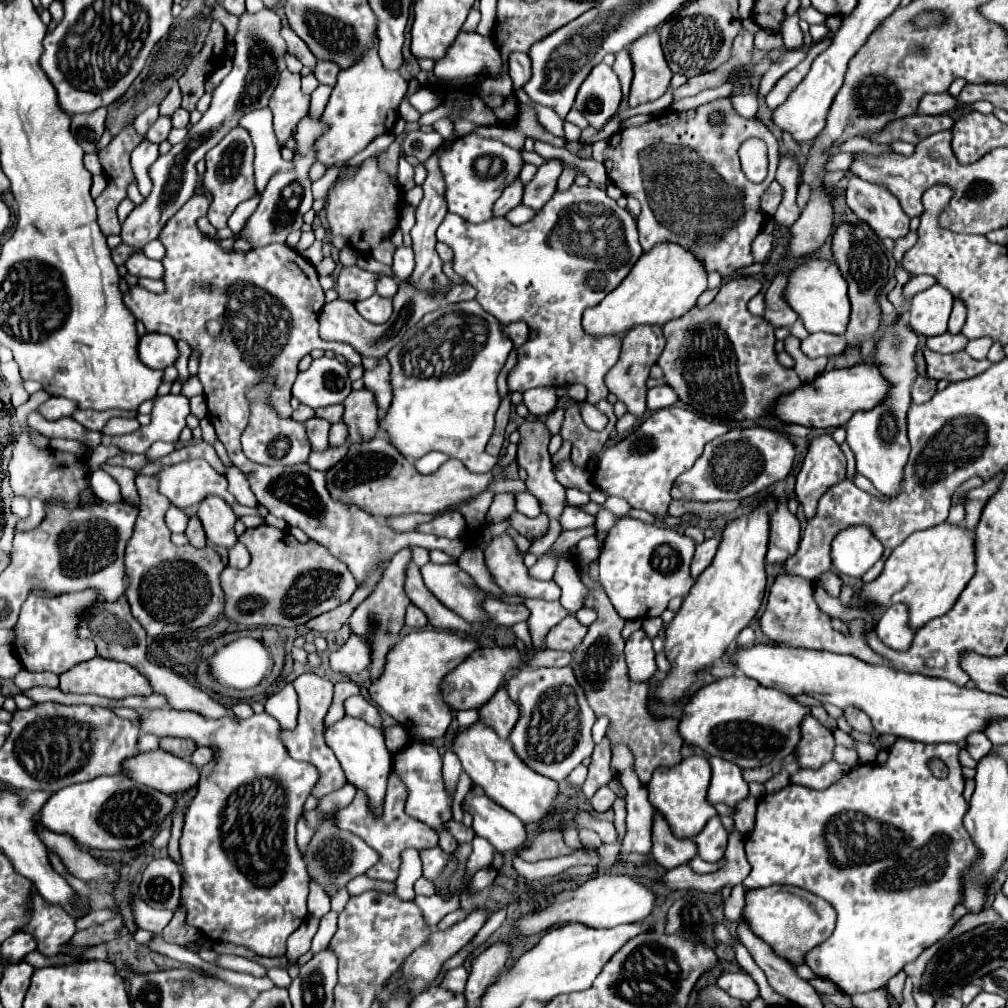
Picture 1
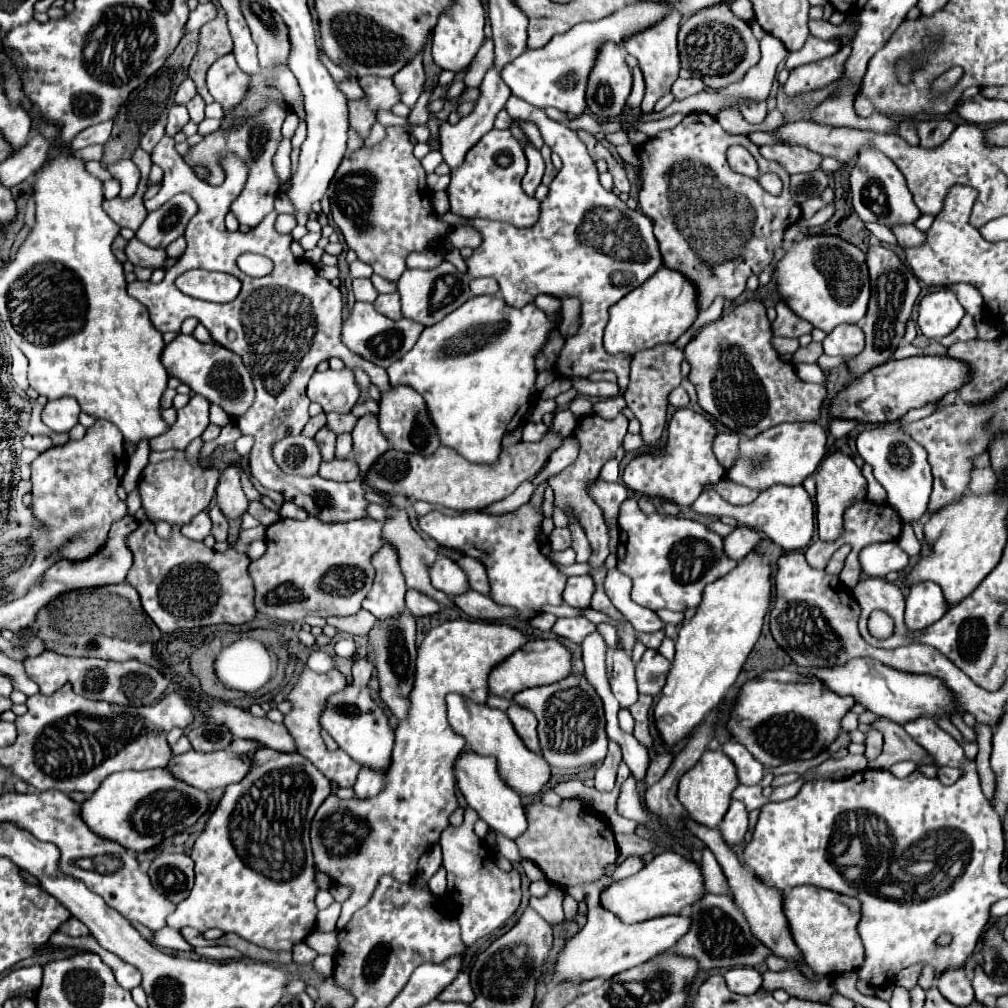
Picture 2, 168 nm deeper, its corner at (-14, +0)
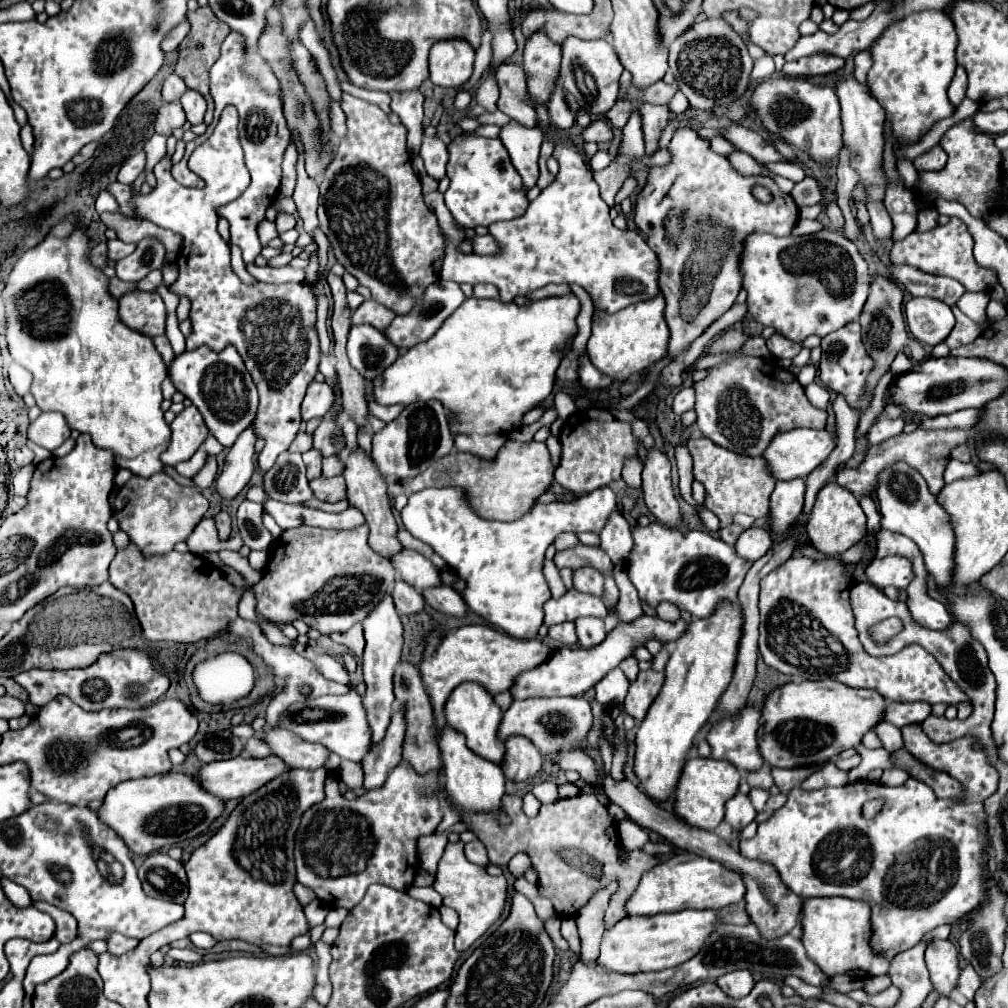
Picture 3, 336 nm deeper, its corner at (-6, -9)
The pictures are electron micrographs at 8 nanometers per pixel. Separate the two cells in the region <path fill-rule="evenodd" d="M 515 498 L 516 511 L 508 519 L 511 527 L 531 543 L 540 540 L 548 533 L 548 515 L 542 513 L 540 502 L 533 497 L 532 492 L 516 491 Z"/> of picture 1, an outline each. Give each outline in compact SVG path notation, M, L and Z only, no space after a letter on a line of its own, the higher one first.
M522 491L515 492L515 510L524 514L524 516L528 516L530 518L537 518L539 514L542 513L540 502L537 501L536 497L533 497L532 492L530 491Z
M514 511L508 520L511 523L511 527L516 529L521 536L525 536L531 543L540 540L548 533L549 518L547 514L541 513L537 518L530 518Z

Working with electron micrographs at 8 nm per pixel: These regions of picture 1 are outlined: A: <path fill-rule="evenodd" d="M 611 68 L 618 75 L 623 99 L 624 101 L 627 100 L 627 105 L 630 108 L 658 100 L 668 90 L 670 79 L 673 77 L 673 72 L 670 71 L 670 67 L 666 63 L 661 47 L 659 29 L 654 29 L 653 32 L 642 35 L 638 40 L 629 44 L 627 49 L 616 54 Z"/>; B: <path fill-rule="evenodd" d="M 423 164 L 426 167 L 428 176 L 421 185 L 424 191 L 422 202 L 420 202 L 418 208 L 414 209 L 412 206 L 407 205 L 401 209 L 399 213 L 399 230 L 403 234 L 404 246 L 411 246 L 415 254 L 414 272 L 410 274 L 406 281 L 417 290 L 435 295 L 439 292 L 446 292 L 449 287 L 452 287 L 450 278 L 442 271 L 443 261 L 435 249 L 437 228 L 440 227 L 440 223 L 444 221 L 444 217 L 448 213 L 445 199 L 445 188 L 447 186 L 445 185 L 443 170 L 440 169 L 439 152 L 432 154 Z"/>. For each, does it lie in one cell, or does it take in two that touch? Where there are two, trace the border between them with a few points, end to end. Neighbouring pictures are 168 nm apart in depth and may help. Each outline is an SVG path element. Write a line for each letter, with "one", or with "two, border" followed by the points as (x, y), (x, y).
A: two, border (627, 49), (632, 69), (627, 100)
B: two, border (415, 208), (415, 222), (409, 232), (411, 245)

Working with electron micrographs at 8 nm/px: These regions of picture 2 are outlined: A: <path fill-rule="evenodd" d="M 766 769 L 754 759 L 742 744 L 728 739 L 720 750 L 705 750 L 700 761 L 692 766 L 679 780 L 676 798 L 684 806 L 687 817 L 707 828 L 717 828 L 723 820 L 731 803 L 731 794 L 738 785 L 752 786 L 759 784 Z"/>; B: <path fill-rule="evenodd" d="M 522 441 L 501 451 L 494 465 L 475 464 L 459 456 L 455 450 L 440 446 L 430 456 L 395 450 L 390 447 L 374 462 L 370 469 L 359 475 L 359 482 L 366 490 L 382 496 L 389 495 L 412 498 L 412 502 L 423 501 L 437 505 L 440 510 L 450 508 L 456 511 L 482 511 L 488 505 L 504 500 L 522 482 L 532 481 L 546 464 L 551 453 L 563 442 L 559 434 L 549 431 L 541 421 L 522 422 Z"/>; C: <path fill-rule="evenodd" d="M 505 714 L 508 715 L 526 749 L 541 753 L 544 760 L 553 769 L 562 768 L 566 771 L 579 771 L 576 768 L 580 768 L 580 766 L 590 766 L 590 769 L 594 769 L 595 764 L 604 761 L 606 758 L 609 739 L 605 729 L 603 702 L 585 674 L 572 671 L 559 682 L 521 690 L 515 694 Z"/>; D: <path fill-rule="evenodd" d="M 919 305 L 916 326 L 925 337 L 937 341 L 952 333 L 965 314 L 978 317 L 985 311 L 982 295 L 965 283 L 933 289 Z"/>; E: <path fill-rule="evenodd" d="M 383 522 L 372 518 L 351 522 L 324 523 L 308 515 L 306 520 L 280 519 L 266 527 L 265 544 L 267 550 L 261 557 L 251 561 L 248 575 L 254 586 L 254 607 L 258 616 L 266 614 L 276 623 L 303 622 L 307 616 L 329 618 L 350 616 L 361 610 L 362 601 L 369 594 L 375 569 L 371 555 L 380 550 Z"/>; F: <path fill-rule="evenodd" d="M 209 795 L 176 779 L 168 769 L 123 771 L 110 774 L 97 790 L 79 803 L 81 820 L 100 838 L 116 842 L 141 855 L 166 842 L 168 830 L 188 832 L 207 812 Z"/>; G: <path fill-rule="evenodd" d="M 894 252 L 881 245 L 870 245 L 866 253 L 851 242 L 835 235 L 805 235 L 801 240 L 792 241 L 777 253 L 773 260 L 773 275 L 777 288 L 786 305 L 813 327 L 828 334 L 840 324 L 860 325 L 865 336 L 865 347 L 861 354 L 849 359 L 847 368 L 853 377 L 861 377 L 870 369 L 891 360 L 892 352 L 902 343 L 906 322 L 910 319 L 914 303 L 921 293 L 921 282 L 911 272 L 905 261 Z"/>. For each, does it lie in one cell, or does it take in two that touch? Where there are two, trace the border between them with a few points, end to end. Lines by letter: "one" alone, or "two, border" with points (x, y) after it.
A: two, border (720, 750), (733, 764), (739, 784)
B: two, border (548, 430), (537, 441), (522, 441)
C: two, border (513, 701), (526, 707), (535, 716), (539, 751)
D: two, border (949, 287), (957, 300), (967, 313)
E: one
F: one
G: two, border (865, 253), (864, 262), (868, 274), (870, 292), (866, 311), (859, 324)

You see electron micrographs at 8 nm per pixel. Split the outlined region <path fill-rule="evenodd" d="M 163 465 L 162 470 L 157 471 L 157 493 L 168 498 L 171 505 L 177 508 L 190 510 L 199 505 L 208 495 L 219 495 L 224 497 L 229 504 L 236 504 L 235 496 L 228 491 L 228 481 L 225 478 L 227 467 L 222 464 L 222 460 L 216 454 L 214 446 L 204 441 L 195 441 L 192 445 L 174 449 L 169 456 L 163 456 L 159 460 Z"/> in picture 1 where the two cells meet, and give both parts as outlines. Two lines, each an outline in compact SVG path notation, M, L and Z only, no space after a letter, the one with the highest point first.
M195 441L192 445L184 446L179 450L174 449L174 452L169 454L169 456L163 456L159 463L163 466L170 466L190 459L203 459L212 468L215 468L219 474L226 475L227 467L222 464L222 460L216 454L216 450L214 450L214 446L204 441Z
M190 459L174 463L170 466L163 466L162 470L155 474L157 478L157 493L168 498L171 505L177 508L190 510L199 505L208 495L219 495L224 497L229 504L236 504L235 496L228 491L228 481L225 475L219 474L215 468L212 468L208 462L203 459Z

